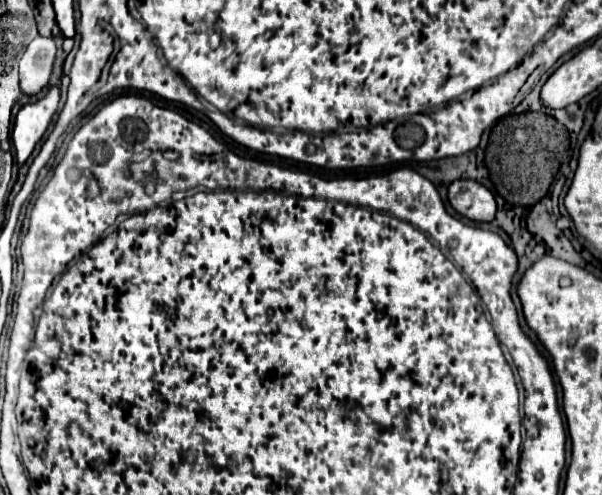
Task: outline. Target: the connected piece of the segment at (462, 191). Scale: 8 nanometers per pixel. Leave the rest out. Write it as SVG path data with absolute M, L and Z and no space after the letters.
M469 179L453 181L449 185L449 203L457 213L461 213L467 219L485 221L485 223L495 219L497 211L495 197L485 185L477 181Z

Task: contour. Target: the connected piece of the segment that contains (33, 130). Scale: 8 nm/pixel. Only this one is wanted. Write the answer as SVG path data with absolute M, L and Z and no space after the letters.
M49 87L47 93L39 101L21 107L21 111L15 119L13 133L11 133L19 165L23 165L29 159L35 145L45 135L57 107L59 107L59 89L57 87Z

